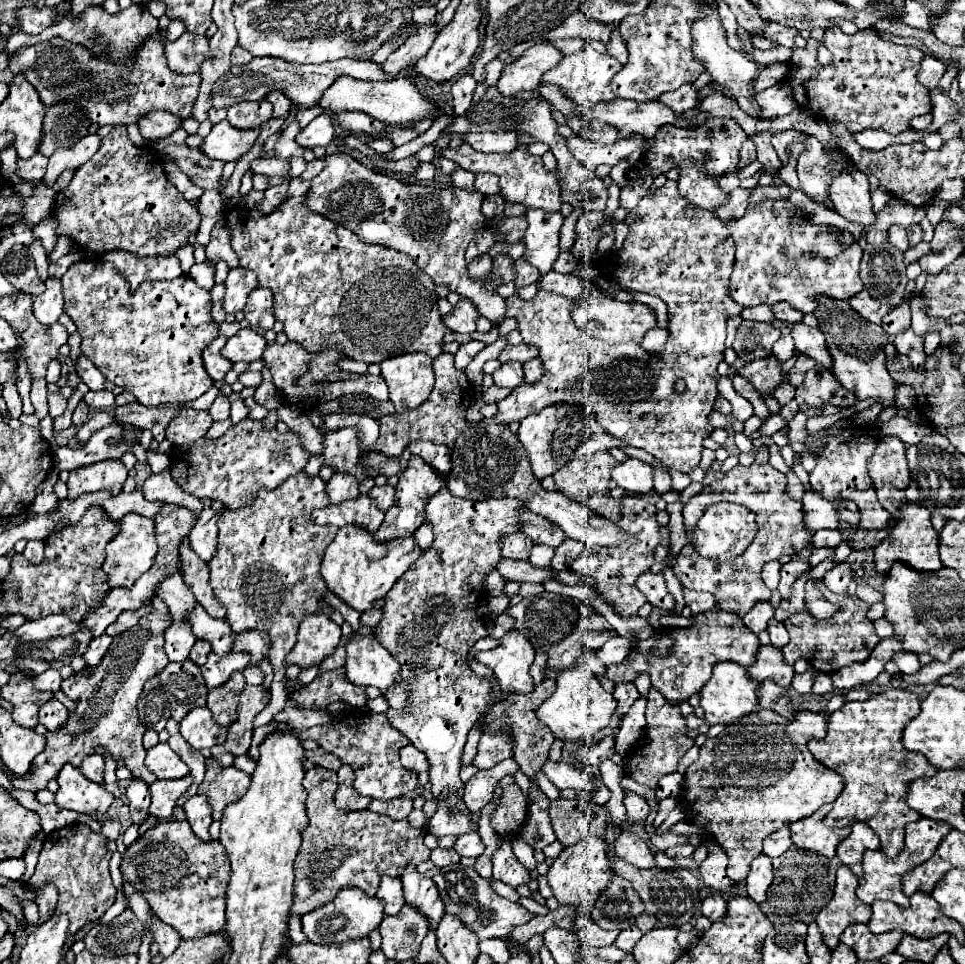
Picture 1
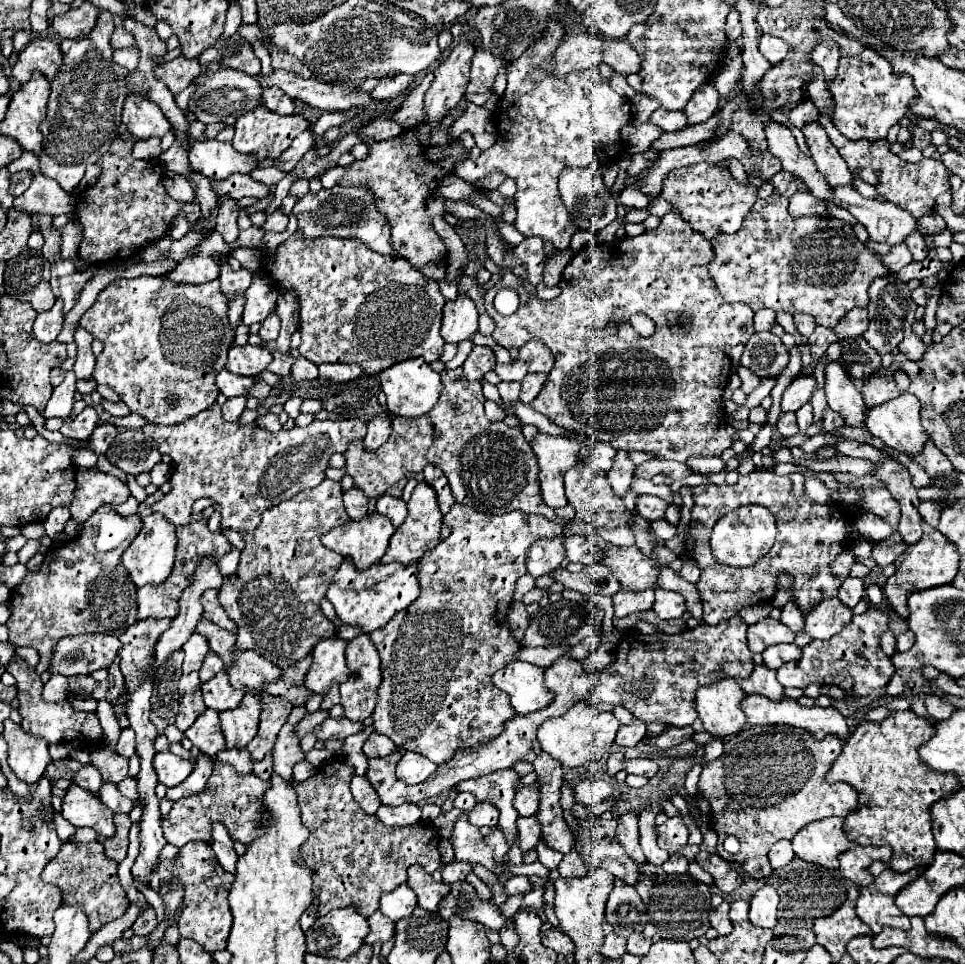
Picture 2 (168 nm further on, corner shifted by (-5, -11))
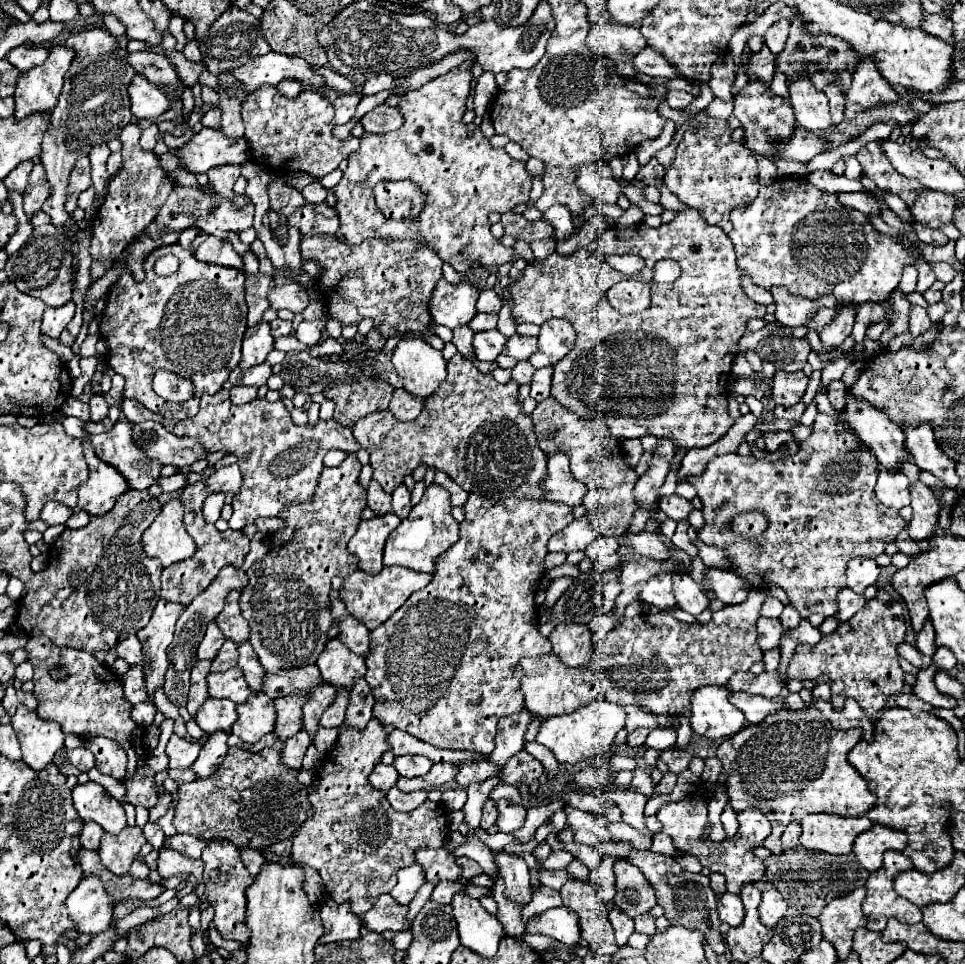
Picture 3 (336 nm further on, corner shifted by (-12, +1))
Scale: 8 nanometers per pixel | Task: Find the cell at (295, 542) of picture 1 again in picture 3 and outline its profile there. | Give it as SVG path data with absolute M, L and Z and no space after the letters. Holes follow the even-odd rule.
M348 455L340 467L332 467L332 469L326 467L318 481L314 501L288 505L280 513L280 519L284 519L288 527L272 535L270 553L248 569L250 581L248 587L242 591L240 609L244 619L250 623L250 633L252 633L250 645L258 653L258 659L268 673L282 671L284 667L314 665L328 641L328 629L332 627L334 621L330 615L330 597L328 597L332 589L332 577L336 575L344 577L350 575L354 569L358 569L358 559L356 555L346 551L346 545L356 533L356 527L362 519L360 517L362 509L366 507L366 493L358 483L360 469L362 465L356 459L356 455Z

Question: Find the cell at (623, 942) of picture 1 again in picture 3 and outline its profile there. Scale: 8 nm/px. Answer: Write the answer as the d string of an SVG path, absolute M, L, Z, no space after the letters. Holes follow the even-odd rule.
M646 913L646 915L642 915L642 917L636 917L634 923L636 923L636 931L638 931L638 933L654 935L654 931L656 931L656 927L654 927L654 917L652 917L650 913Z

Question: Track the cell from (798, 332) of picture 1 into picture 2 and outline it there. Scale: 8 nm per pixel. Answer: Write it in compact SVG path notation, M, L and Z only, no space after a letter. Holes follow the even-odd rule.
M829 361L825 365L825 393L829 407L843 415L847 425L861 427L865 421L865 403L861 393L855 389L851 377L839 361Z

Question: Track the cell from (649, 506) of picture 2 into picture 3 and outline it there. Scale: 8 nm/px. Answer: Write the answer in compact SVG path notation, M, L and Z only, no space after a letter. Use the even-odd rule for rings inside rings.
M672 495L672 497L664 497L664 499L660 501L660 511L662 511L666 517L674 519L676 523L678 523L678 521L688 521L688 515L690 515L690 511L692 511L692 503L686 501L686 499L680 497L680 495Z

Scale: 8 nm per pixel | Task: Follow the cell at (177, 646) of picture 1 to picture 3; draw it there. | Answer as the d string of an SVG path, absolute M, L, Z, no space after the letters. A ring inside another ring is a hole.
M210 623L210 625L208 625L208 631L206 631L206 635L204 635L204 639L202 639L200 647L198 647L198 657L212 661L224 641L226 641L226 637L224 637L222 631L216 627L216 623Z

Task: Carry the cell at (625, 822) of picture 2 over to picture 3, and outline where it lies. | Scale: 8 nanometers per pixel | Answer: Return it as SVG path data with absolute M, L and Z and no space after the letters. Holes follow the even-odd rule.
M626 787L626 789L618 789L618 807L622 811L622 821L644 831L646 825L644 825L644 805L648 801L646 795L638 793L636 789L632 787Z

